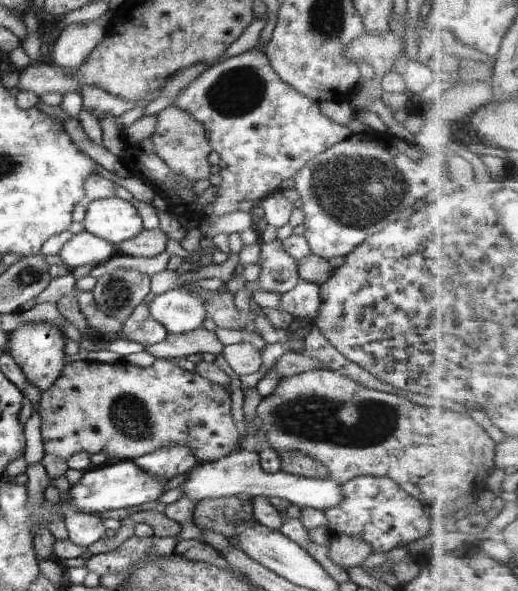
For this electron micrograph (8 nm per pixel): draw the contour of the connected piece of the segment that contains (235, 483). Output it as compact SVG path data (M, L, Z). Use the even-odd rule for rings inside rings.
M242 448L235 449L218 460L194 465L186 473L187 478L179 488L184 493L184 497L198 501L208 498L234 497L247 493L252 498L256 496L277 497L290 501L301 510L304 507L310 507L324 512L342 503L342 487L335 480L293 475L282 470L272 474L264 472L259 453L248 452Z

